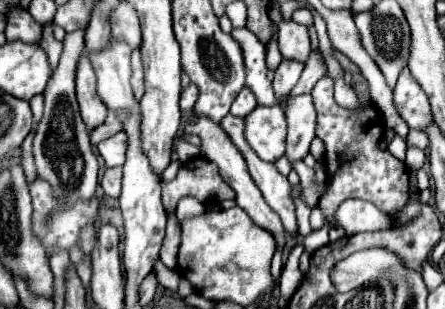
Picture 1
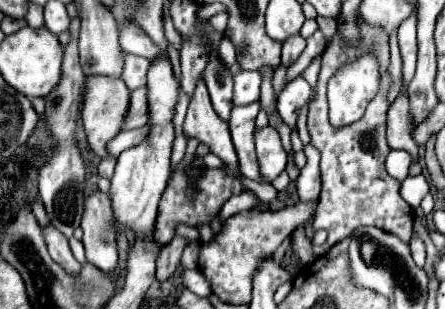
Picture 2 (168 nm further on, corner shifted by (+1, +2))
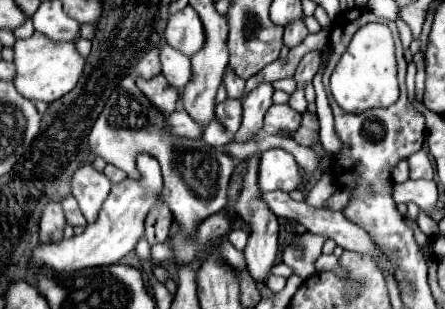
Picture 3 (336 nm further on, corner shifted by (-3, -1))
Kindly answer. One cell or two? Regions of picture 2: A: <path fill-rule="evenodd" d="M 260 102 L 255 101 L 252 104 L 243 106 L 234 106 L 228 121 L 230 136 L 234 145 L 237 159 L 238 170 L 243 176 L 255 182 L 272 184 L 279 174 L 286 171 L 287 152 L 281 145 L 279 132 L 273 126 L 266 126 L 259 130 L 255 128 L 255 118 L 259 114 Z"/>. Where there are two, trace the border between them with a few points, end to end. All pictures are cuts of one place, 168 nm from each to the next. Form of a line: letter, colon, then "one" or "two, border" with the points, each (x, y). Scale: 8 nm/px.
A: two, border (256, 130), (253, 134), (253, 140), (256, 164), (262, 182)

